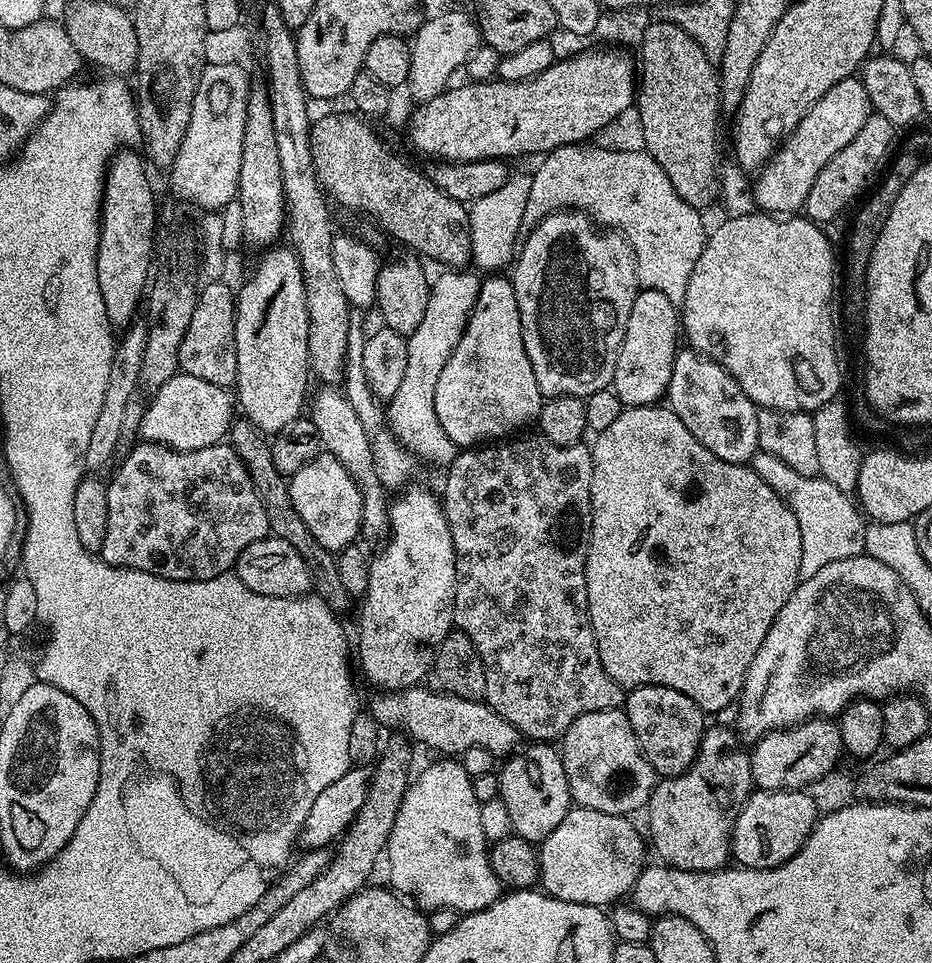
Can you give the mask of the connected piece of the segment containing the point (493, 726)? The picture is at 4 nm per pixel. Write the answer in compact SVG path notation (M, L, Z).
M428 686L401 688L399 692L381 691L372 700L370 715L385 729L401 728L405 737L411 738L416 744L427 745L436 754L462 754L470 750L470 746L483 746L498 758L507 758L517 751L516 743L521 743L522 740L520 731L510 722L506 722L506 718L502 718L502 714L495 712L484 700L467 700L437 694Z

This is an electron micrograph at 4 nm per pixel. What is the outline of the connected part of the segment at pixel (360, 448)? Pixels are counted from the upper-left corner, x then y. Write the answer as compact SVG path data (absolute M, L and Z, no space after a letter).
M324 386L319 390L321 392L316 397L313 395L310 400L310 418L314 422L314 426L318 426L318 435L322 438L323 451L338 458L338 462L342 462L342 466L346 466L346 470L350 470L350 474L360 487L362 494L360 536L364 538L366 536L387 537L390 527L388 522L390 500L386 495L386 489L378 482L378 474L374 470L370 438L366 438L366 429L362 426L354 406L350 406L350 402L344 397L343 391L339 387Z

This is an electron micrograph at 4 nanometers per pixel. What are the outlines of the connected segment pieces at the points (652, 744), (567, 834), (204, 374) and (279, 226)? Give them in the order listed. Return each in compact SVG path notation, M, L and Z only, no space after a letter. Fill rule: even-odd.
M647 684L633 688L625 695L622 710L626 718L630 718L638 746L657 777L677 776L692 765L706 731L706 714L693 700L686 698L686 694L670 690L670 686Z
M573 806L566 818L558 822L554 834L539 845L539 883L543 891L559 900L597 906L612 906L627 897L624 895L635 889L636 879L646 867L645 837L642 832L640 837L639 830L630 821L628 816Z
M223 280L204 284L199 289L190 326L179 347L180 369L185 375L223 388L233 387L237 378L237 347L234 346L235 291L227 284Z
M253 87L246 102L246 134L242 138L242 170L238 199L242 206L244 244L267 249L281 239L286 228L286 205L282 186L282 166L278 162L278 142L274 138L274 118L270 118L267 87Z

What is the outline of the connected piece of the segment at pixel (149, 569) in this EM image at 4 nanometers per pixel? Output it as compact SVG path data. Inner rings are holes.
M140 442L129 452L132 453L121 462L120 469L113 474L112 480L107 481L110 522L106 522L106 542L102 542L98 555L110 566L142 570L146 574L154 574L171 580L209 580L215 576L231 573L236 567L236 559L240 557L242 550L246 550L246 546L250 546L250 542L258 542L269 535L266 510L262 510L262 502L258 502L258 494L254 494L250 474L246 470L242 458L238 458L238 454L232 449L231 444L221 442L214 446L206 446L202 450L175 452L173 448L168 448L164 444Z

